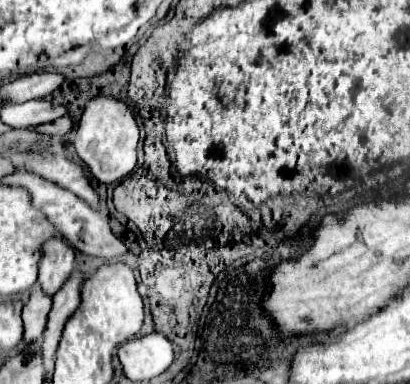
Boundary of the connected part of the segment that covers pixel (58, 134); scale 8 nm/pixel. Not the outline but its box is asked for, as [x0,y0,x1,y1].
[35,117,73,139]

